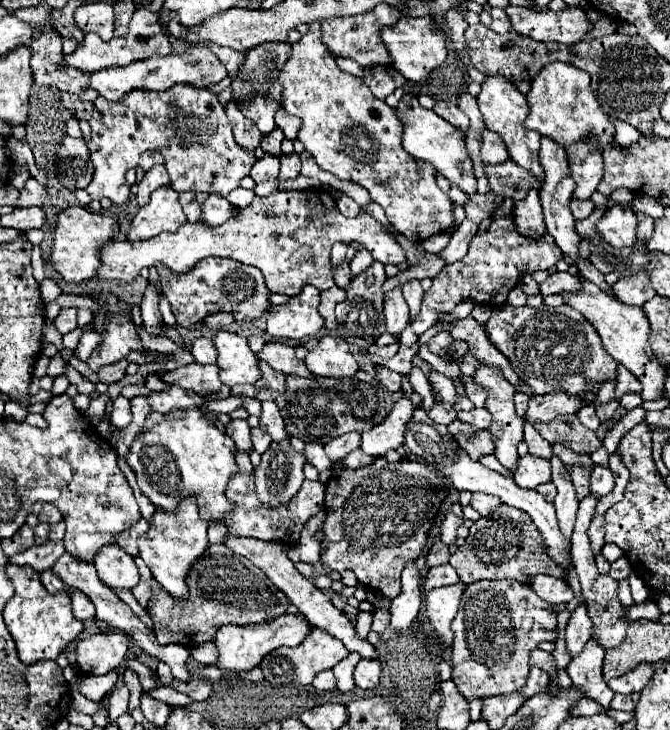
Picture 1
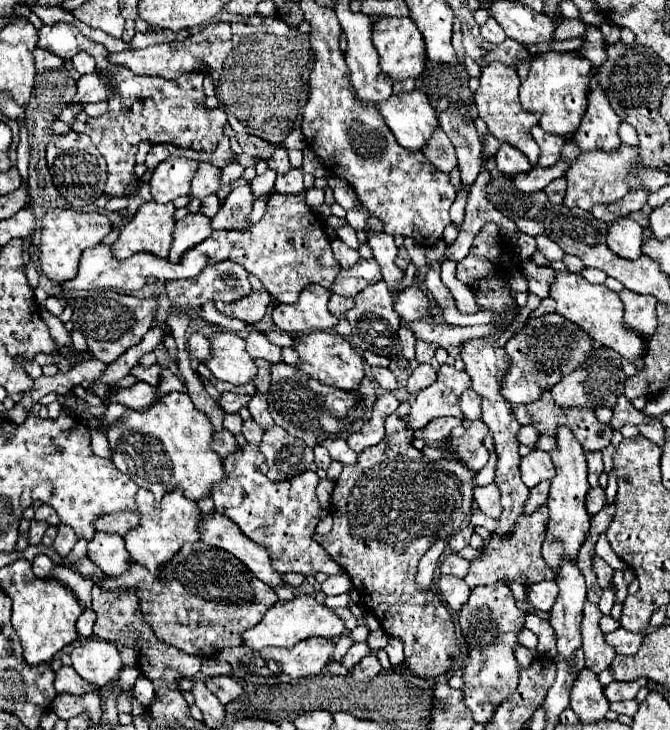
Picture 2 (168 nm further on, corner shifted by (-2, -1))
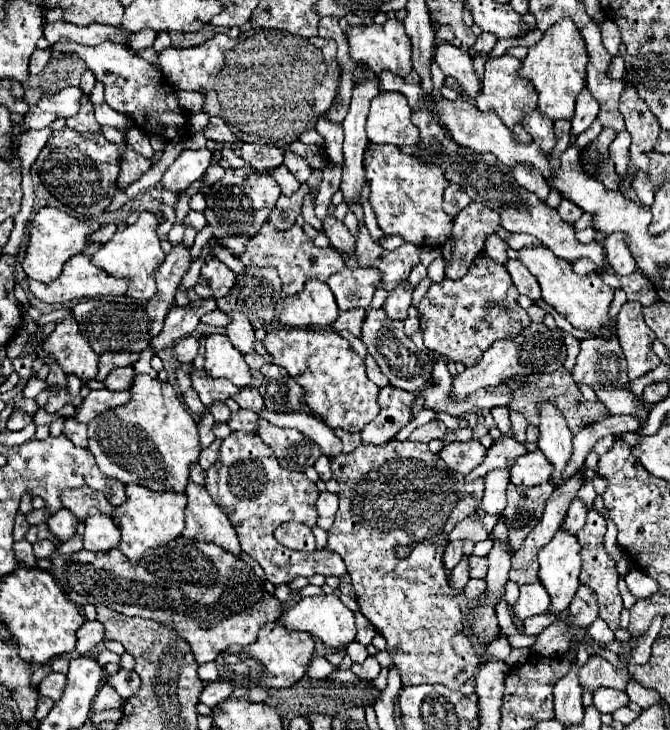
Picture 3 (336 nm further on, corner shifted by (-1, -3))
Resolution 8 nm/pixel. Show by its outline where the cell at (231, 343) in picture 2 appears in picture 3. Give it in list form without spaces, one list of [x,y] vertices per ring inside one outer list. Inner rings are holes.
[[[208,334],[206,336],[206,374],[212,378],[226,378],[234,386],[244,388],[250,384],[252,374],[248,364],[244,362],[242,352],[238,352],[228,336],[224,334]]]

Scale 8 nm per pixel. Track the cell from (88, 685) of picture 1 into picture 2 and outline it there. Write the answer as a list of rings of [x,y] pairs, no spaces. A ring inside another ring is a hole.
[[[63,666],[59,672],[57,672],[57,678],[53,682],[57,694],[77,694],[77,696],[83,696],[87,692],[99,692],[99,690],[91,690],[91,686],[87,686],[87,682],[83,682],[79,678],[79,674],[75,674],[75,670],[71,666]]]

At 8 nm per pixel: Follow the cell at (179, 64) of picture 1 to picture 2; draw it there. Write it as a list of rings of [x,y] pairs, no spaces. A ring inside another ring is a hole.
[[[89,74],[89,76],[81,76],[77,80],[77,92],[71,98],[69,104],[89,104],[89,102],[101,102],[109,96],[111,84],[103,82],[97,74]]]

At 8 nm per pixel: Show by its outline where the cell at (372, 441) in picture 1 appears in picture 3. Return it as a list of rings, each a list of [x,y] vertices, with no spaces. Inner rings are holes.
[[[530,324],[522,334],[514,336],[512,340],[498,340],[494,342],[480,362],[472,368],[466,368],[462,374],[452,376],[452,390],[450,398],[452,400],[466,400],[472,392],[486,388],[486,386],[496,386],[510,376],[528,376],[528,374],[544,374],[544,372],[554,372],[564,366],[566,360],[566,346],[560,340],[558,334],[550,332],[546,324]]]

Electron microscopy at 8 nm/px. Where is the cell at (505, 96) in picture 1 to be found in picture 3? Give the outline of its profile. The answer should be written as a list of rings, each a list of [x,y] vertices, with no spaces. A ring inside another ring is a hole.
[[[500,56],[500,58],[490,58],[486,62],[484,68],[484,78],[482,78],[482,90],[478,92],[478,96],[474,98],[474,104],[478,110],[482,112],[494,112],[498,114],[498,118],[506,124],[506,128],[510,128],[510,132],[514,132],[514,138],[518,140],[518,144],[530,144],[532,138],[524,132],[522,128],[522,120],[528,112],[532,112],[536,108],[536,92],[530,86],[530,82],[526,82],[520,76],[520,60],[514,56]]]

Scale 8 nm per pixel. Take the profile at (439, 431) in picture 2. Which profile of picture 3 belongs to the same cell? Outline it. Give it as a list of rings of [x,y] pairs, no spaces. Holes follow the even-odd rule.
[[[432,420],[420,428],[416,428],[412,434],[410,434],[410,440],[412,442],[424,442],[428,444],[430,440],[436,440],[436,438],[444,438],[446,434],[446,426],[442,420]]]

